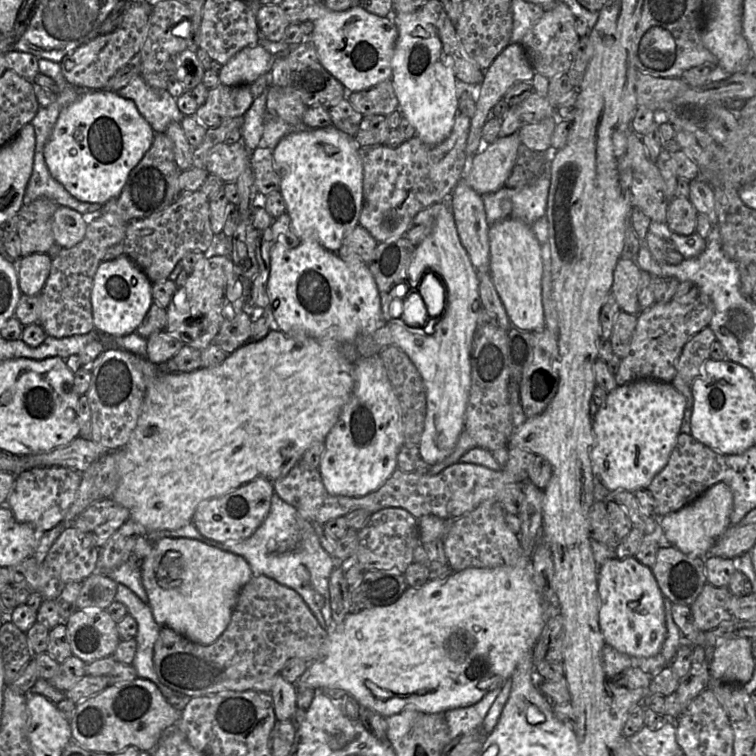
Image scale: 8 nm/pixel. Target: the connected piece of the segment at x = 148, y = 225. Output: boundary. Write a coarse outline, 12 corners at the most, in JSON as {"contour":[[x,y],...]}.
{"contour":[[201,190],[128,224],[125,255],[152,282],[213,241]]}

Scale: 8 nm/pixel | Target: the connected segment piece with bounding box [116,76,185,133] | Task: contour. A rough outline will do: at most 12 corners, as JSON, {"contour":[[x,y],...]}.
{"contour":[[134,77],[116,93],[135,103],[155,133],[185,116],[176,98]]}

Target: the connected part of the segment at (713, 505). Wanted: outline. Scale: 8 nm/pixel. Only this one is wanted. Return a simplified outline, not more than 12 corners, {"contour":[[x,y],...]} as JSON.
{"contour":[[721,481],[660,517],[664,541],[706,557],[731,525]]}

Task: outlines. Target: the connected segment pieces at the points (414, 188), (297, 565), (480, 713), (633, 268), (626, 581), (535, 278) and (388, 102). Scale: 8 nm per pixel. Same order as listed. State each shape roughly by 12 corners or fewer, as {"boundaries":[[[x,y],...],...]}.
{"boundaries":[[[462,92],[439,144],[359,148],[358,224],[379,243],[463,176],[476,101]],[[276,493],[258,529],[217,542],[192,524],[145,534],[243,557],[252,575],[297,592],[322,628],[335,559]],[[501,686],[444,712],[450,740],[482,725]],[[620,258],[611,292],[621,311],[638,315],[642,271]],[[635,557],[598,568],[605,644],[636,658],[666,639],[664,595]],[[512,218],[489,228],[489,274],[511,325],[546,328],[542,245]],[[391,79],[347,100],[363,116],[387,116],[398,109]]]}

